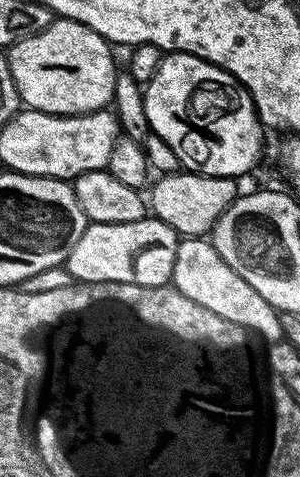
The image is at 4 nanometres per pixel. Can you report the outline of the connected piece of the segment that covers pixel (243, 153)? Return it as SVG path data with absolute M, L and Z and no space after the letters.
M165 53L159 63L159 71L144 86L143 92L150 130L157 133L171 151L175 151L182 170L241 179L244 173L256 167L267 133L257 118L253 97L226 69L190 53Z

